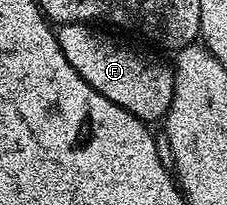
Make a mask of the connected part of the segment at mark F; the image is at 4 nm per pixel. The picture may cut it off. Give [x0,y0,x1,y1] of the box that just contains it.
[58,23,174,125]

